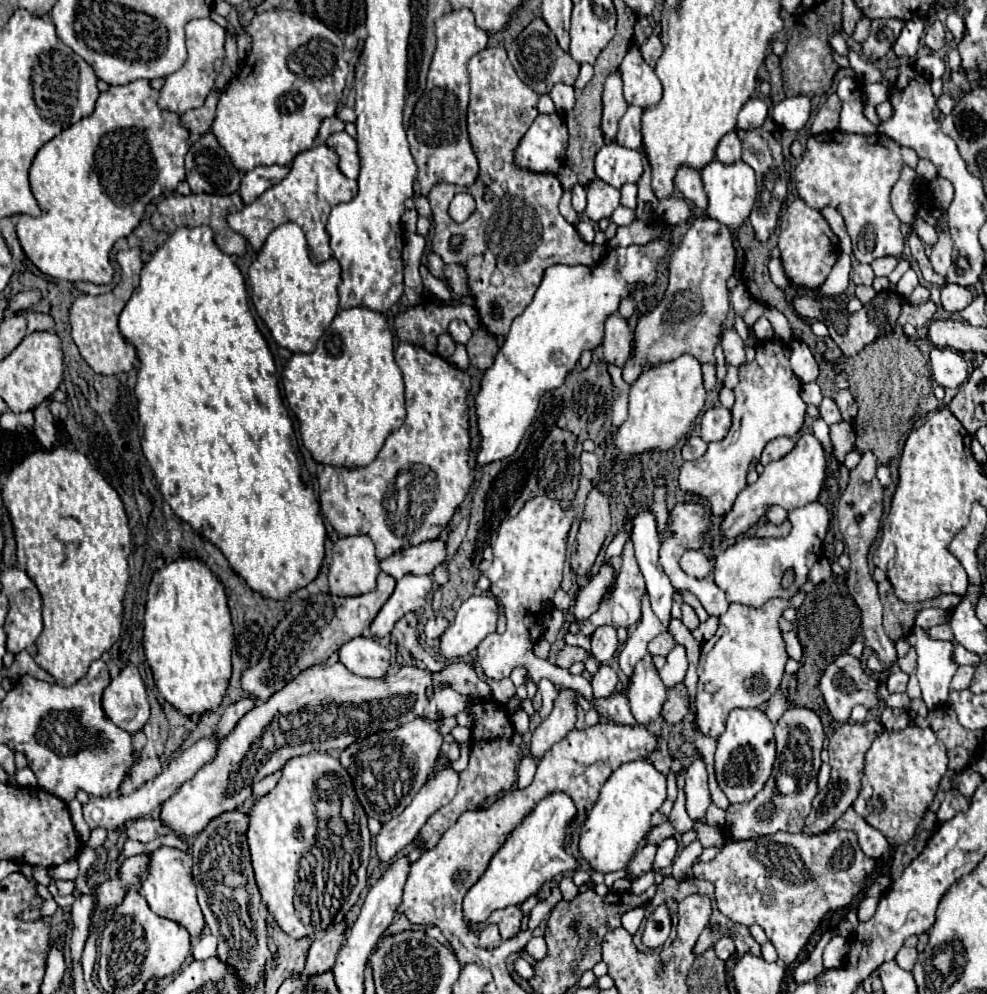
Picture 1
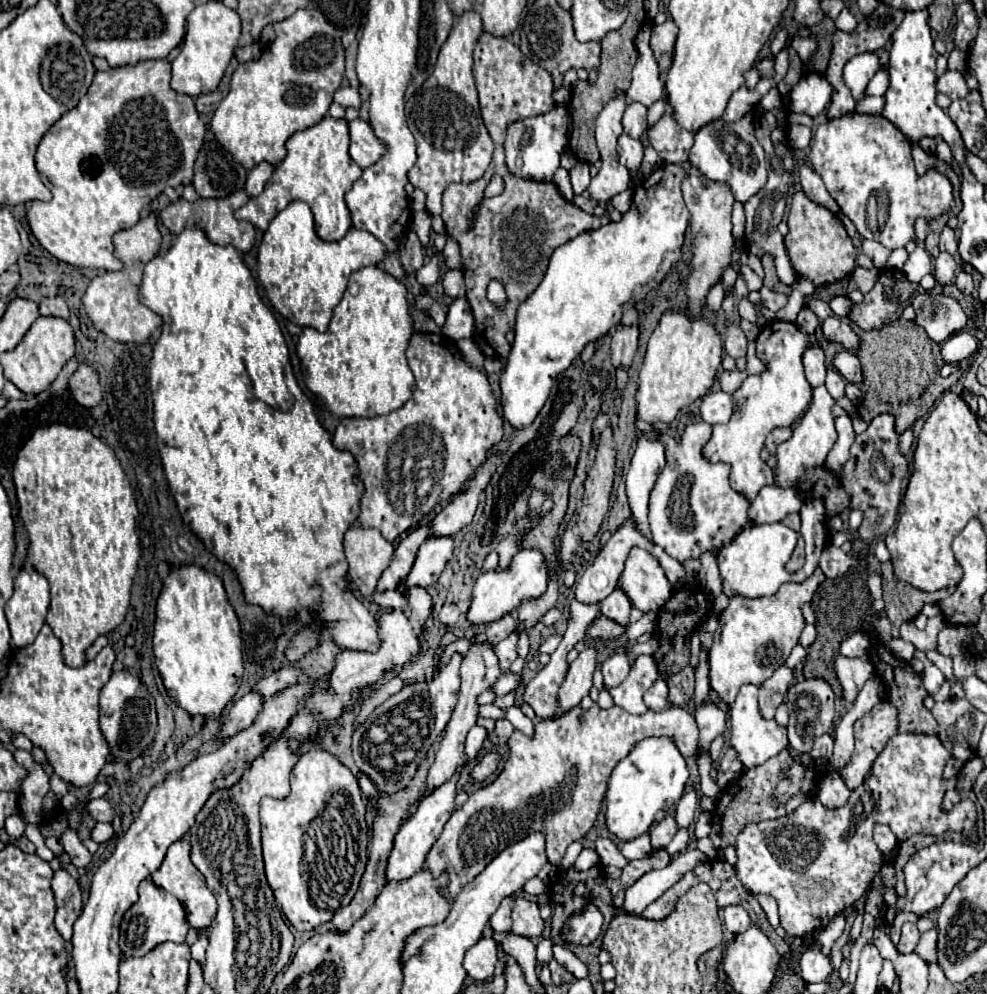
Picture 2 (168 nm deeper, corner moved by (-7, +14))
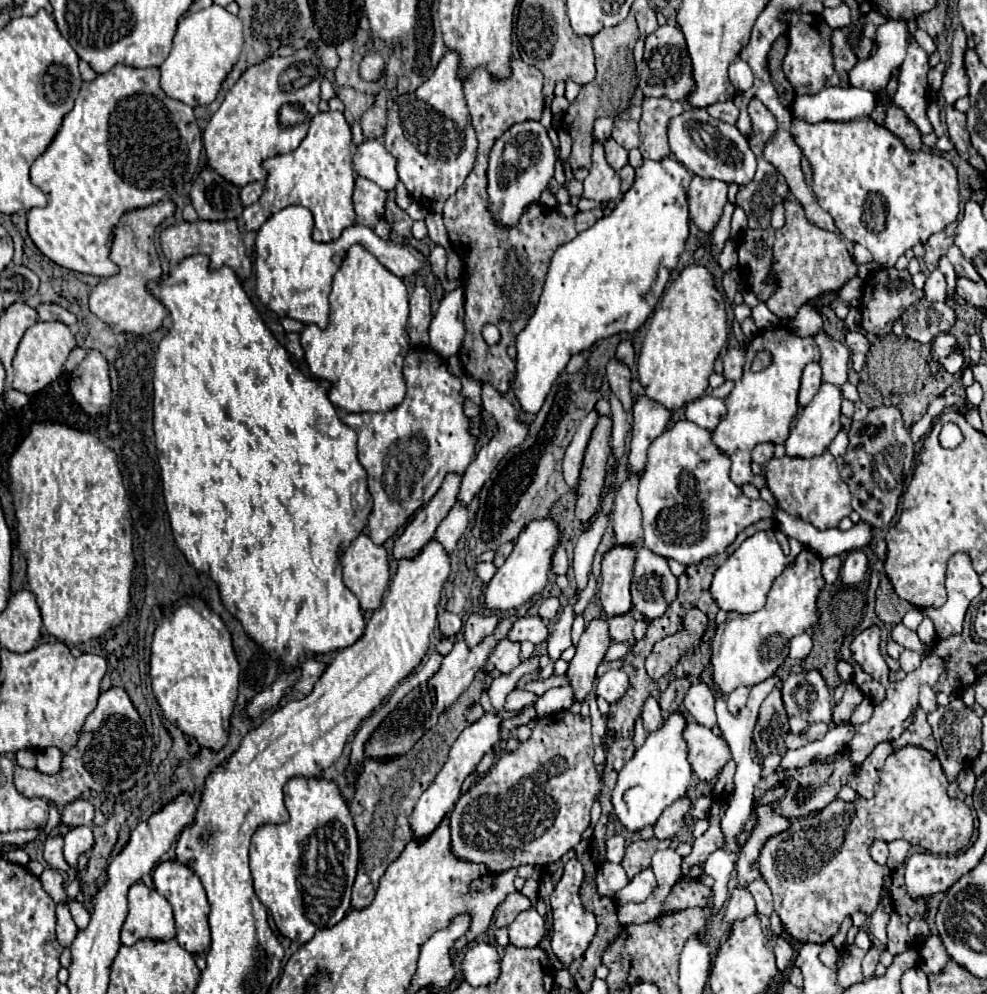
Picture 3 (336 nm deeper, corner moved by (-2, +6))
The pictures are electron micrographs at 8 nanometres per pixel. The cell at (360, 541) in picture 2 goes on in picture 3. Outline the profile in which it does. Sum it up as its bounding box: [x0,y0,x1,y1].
[342,534,390,610]

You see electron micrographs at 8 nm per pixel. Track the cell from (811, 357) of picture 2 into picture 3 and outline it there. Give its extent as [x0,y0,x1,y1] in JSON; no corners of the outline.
[798,362,822,408]

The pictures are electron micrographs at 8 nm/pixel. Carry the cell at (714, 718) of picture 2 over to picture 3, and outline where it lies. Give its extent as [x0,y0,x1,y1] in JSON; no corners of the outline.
[684,682,716,728]

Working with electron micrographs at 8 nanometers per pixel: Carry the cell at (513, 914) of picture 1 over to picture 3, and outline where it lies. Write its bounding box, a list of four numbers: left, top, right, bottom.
[508,908,546,948]

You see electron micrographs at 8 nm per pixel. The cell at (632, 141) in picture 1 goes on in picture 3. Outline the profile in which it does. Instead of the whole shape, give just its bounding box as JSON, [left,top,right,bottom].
[612,118,640,150]

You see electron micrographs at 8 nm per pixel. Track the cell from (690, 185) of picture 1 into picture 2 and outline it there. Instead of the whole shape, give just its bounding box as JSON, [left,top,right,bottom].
[649,110,693,166]

